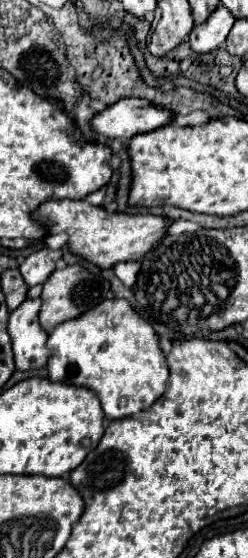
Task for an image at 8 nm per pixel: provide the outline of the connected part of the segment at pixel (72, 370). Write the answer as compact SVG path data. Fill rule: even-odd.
M106 299L80 317L62 323L50 333L46 347L52 351L46 363L48 379L64 381L66 369L66 383L92 389L108 419L144 411L166 391L168 367L154 329L124 299Z

